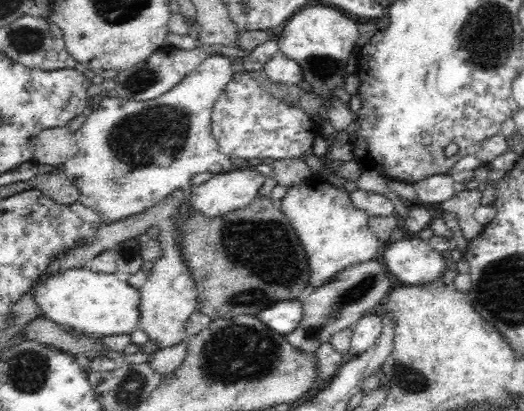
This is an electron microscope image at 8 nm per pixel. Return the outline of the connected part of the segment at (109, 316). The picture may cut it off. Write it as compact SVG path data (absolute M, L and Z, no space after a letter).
M74 268L58 271L46 280L36 281L30 292L43 316L60 326L92 335L126 335L137 329L141 318L141 290L120 274L107 274Z

